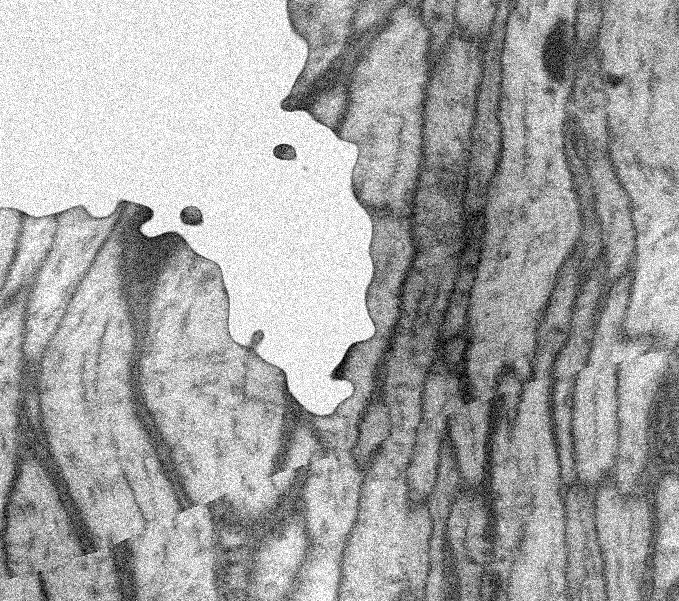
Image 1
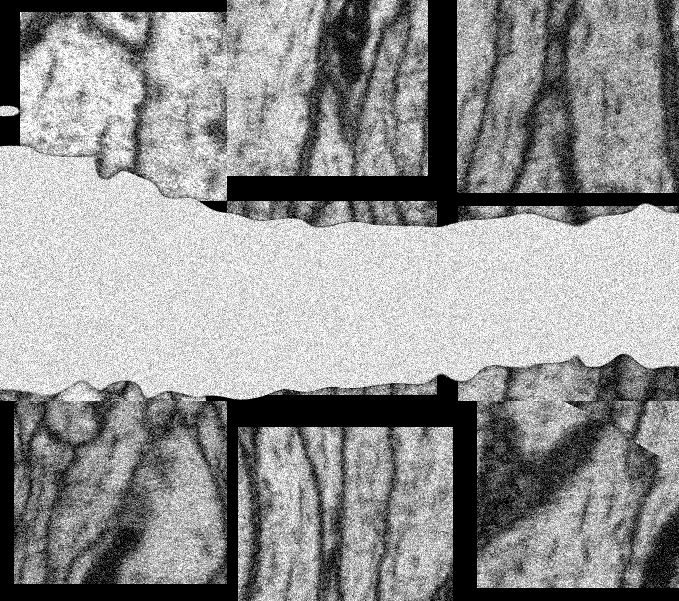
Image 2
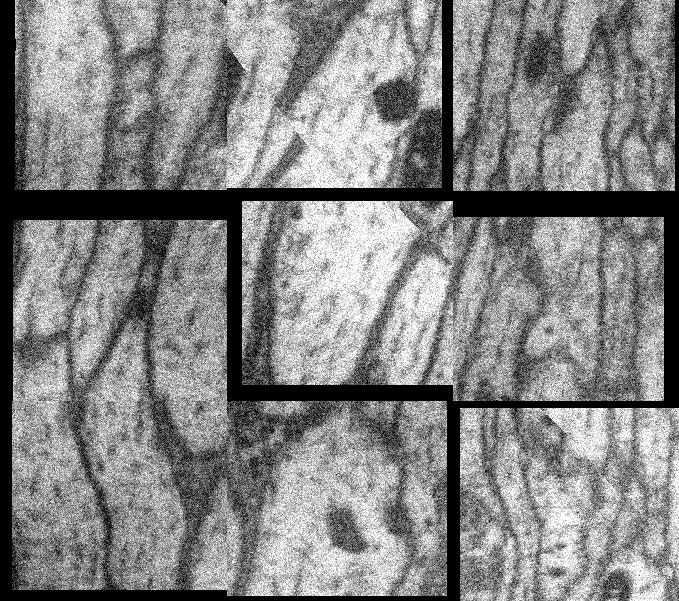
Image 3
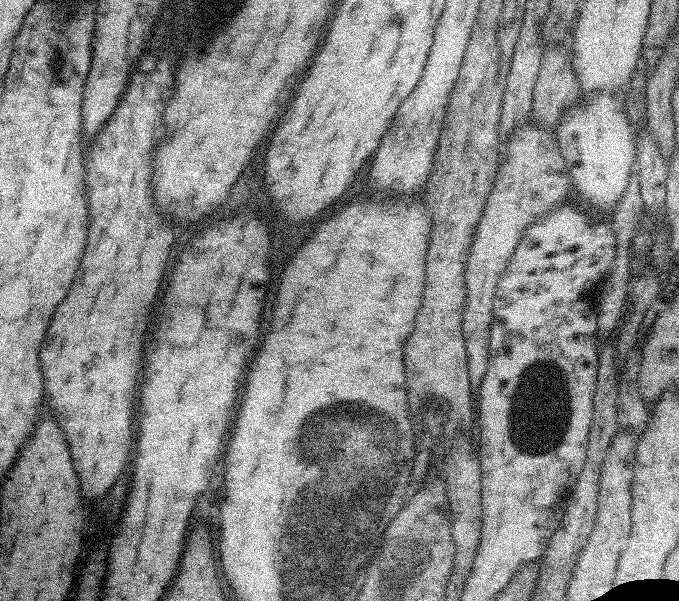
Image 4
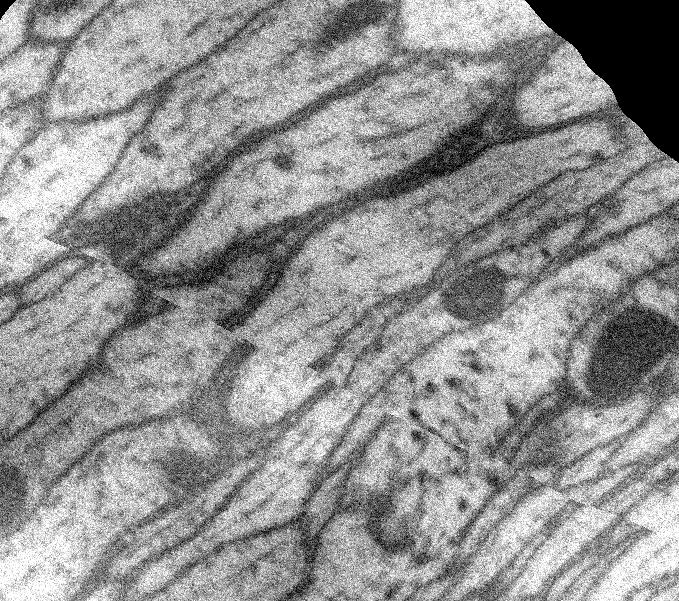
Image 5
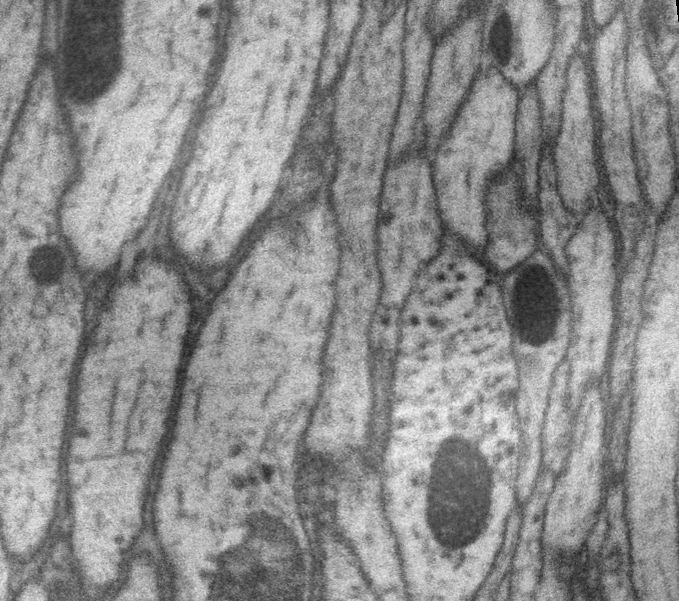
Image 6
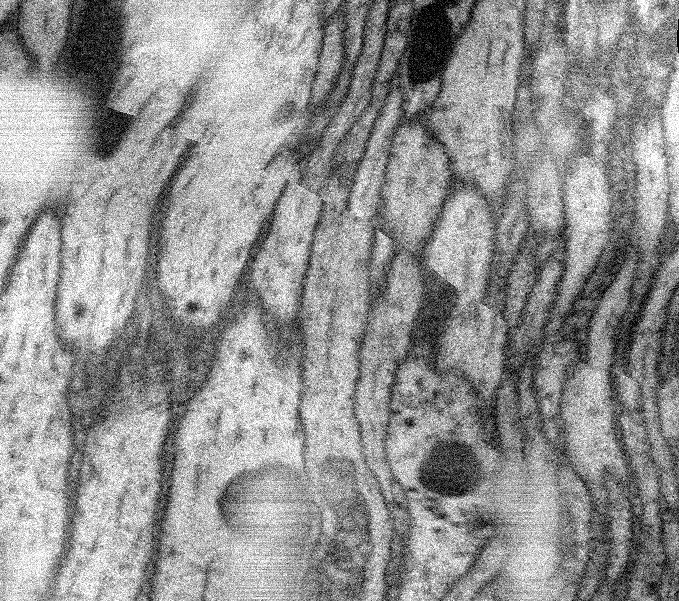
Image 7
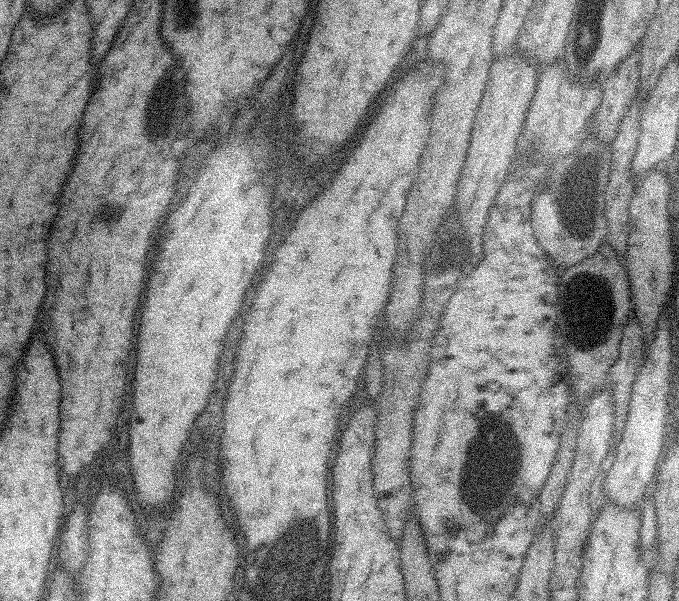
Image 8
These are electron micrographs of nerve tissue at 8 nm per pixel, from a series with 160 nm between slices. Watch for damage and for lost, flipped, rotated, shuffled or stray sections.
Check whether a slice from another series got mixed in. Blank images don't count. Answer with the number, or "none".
none

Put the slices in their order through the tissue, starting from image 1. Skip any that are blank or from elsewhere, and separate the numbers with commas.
1, 2, 3, 7, 4, 6, 8, 5

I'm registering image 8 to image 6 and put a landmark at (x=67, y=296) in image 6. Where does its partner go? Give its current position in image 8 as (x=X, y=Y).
(x=126, y=248)

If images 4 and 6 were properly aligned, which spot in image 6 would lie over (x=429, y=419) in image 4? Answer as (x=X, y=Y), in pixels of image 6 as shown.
(x=328, y=526)

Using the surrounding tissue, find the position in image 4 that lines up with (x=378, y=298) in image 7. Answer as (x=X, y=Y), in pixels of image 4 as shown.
(x=489, y=251)

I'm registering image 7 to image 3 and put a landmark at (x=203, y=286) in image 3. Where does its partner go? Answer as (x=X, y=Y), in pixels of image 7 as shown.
(x=92, y=256)

